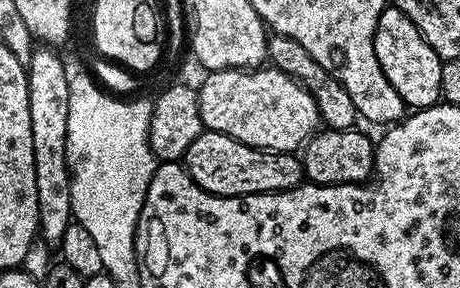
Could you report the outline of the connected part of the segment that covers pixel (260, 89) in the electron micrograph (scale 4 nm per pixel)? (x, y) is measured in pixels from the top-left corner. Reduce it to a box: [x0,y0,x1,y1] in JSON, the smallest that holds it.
[198,65,320,152]

